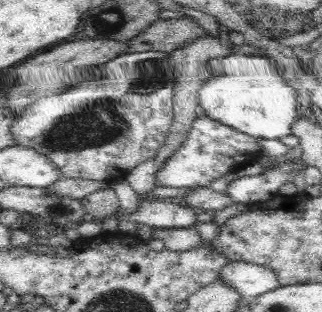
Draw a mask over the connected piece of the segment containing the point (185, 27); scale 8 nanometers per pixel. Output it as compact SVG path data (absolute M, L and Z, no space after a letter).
M191 18L159 19L151 23L143 33L129 39L128 49L122 55L150 50L167 55L203 35L206 35L205 30L201 30Z

